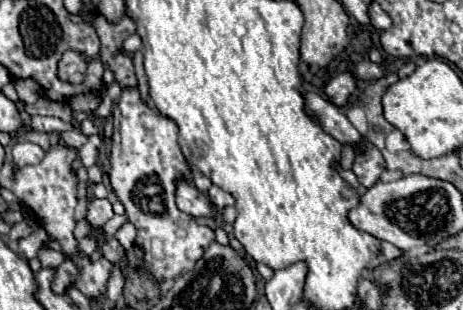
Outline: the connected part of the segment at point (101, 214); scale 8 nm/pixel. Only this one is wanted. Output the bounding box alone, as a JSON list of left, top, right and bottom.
[87,198,113,228]

